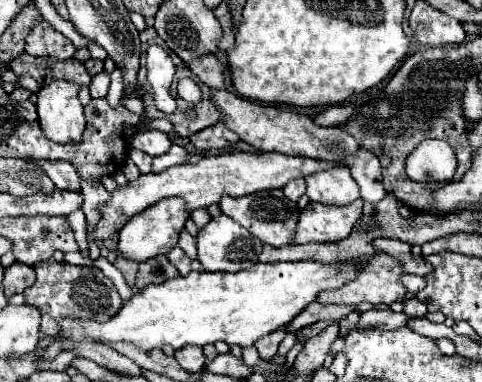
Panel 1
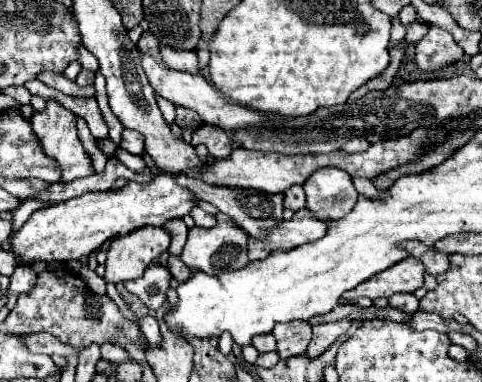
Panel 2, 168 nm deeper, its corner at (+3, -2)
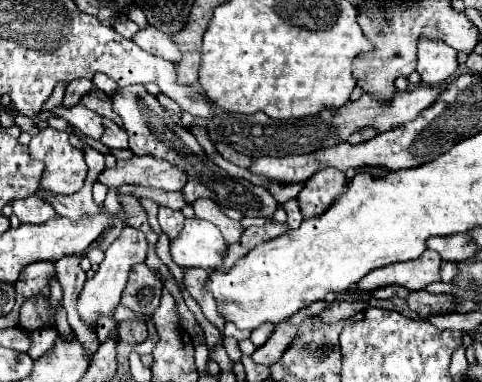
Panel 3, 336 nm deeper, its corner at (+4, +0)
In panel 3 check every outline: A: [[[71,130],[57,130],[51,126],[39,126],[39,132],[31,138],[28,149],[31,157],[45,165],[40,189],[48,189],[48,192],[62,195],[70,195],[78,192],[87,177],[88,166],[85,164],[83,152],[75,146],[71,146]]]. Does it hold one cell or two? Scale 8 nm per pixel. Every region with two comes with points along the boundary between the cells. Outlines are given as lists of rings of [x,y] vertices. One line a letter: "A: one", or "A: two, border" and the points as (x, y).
A: one

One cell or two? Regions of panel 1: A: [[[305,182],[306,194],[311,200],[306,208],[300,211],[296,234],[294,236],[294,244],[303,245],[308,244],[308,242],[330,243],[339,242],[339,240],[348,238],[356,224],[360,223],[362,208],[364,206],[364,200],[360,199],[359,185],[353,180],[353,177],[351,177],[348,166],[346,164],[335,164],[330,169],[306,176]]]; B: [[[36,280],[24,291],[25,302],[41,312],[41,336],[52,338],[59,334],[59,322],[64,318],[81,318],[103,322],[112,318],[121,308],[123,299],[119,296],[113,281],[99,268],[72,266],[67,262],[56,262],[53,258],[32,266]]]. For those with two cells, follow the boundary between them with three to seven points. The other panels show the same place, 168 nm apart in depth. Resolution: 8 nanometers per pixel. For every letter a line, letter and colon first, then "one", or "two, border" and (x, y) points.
A: two, border (359, 199), (342, 205), (310, 202)
B: one

